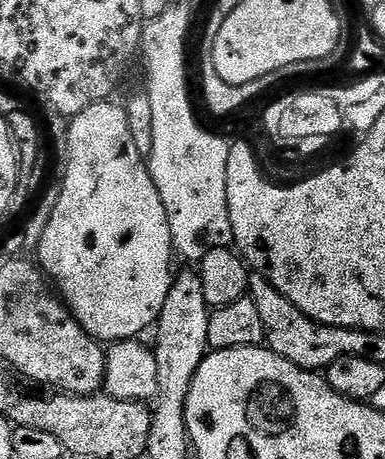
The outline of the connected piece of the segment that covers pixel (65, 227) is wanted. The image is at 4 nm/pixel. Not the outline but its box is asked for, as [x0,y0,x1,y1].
[37,102,173,342]

